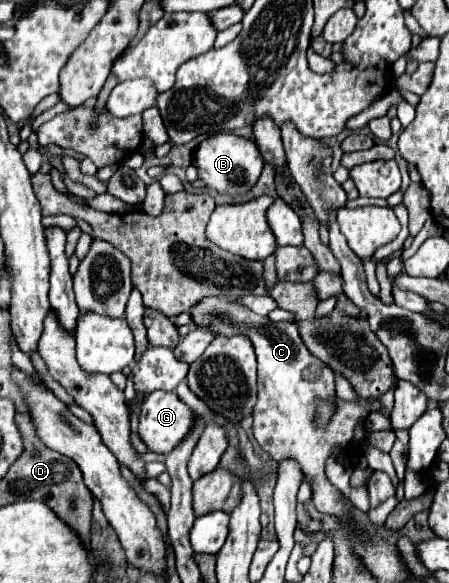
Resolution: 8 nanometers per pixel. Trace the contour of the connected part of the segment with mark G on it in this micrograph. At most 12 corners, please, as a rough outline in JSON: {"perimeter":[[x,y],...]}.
{"perimeter":[[154,391],[140,405],[138,435],[166,455],[194,415],[176,393]]}

